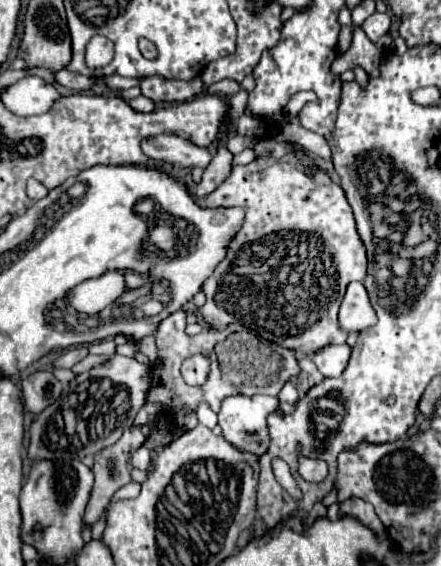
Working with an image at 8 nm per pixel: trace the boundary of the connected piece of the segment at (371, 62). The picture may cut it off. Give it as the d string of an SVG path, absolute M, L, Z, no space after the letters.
M353 27L353 41L350 49L344 54L338 56L331 65L330 72L334 75L340 75L348 69L353 69L361 65L367 73L377 75L377 65L379 65L381 51L367 39L361 27Z

